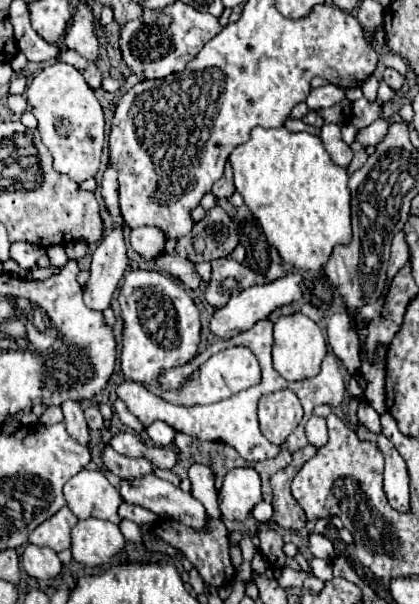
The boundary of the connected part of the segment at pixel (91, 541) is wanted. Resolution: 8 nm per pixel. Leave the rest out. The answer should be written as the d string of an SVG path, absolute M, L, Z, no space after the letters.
M102 519L78 521L72 529L72 557L82 565L106 565L124 547L118 525Z

